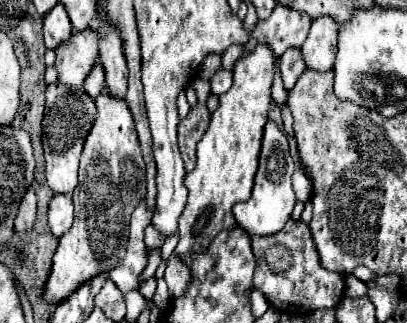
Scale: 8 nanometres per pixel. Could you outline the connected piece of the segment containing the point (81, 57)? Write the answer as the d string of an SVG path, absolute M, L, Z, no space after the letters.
M95 30L73 32L69 42L59 46L55 56L55 70L59 74L59 82L67 84L69 88L79 88L91 72L95 60L99 58Z

